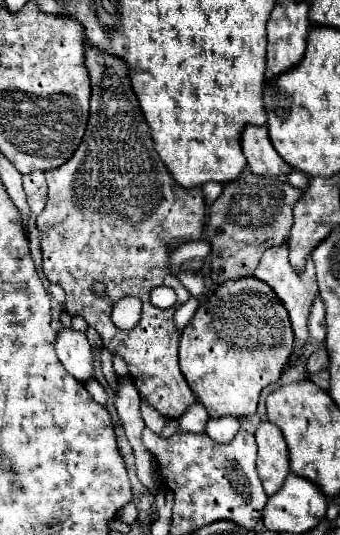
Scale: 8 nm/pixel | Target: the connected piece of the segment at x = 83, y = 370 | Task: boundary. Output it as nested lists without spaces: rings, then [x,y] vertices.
[[[61,329],[55,339],[55,353],[63,367],[77,379],[77,381],[87,381],[95,375],[93,369],[93,353],[91,345],[85,337],[83,331],[75,329]]]

